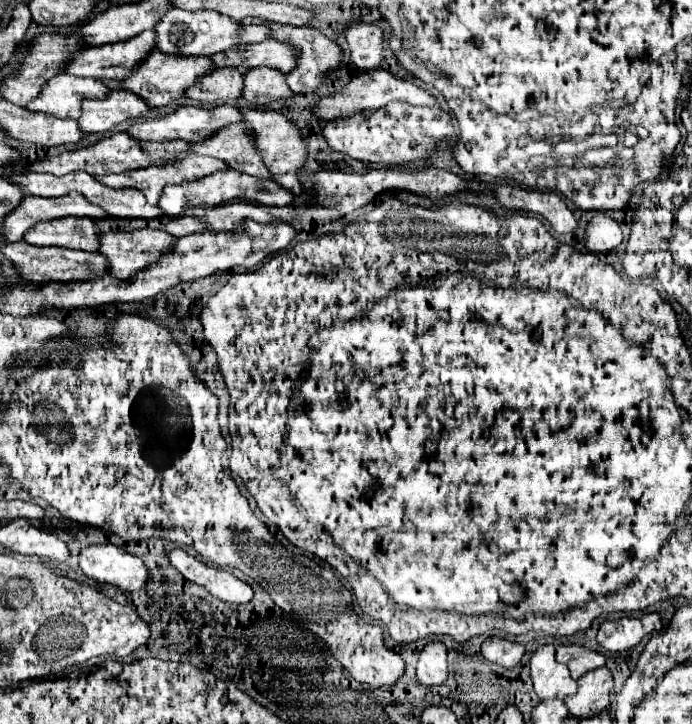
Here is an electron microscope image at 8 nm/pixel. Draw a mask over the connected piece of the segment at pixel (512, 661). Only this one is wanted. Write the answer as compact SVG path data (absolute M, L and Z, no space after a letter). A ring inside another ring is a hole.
M488 637L482 643L482 655L494 665L500 665L504 669L512 669L520 663L524 655L524 647L518 643L510 643L500 637Z

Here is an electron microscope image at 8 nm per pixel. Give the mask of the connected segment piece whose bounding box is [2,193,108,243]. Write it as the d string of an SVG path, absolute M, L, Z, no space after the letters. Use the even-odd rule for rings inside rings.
M68 193L56 199L42 199L42 197L24 197L20 205L4 217L2 235L6 241L20 241L24 231L36 225L36 221L52 221L56 217L90 217L90 219L104 219L108 217L96 205L84 201L80 193Z

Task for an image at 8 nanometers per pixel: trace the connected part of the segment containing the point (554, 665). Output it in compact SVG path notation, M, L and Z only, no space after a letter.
M542 645L530 659L536 695L544 699L564 699L576 693L576 681L568 677L568 669L554 661L554 647Z

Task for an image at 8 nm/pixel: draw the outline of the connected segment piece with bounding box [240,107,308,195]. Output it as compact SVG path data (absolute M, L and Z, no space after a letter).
M246 107L240 111L244 113L244 121L248 121L252 125L254 147L262 155L262 161L268 167L272 181L278 183L280 187L292 191L294 195L302 195L304 187L298 181L298 171L306 163L308 147L306 147L306 141L302 141L296 123L286 119L286 115L278 113L278 111L256 111L256 109L246 109Z

